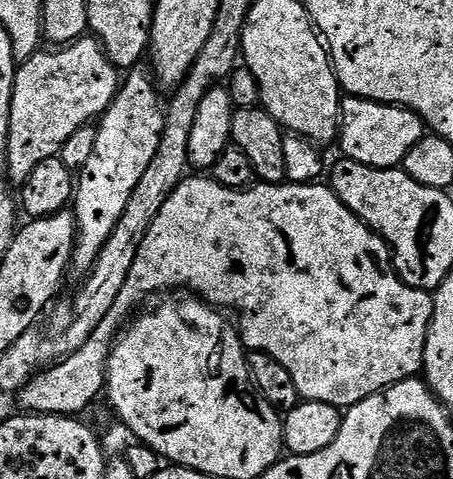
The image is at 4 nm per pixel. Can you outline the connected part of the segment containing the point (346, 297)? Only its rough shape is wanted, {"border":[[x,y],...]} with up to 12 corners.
{"border":[[184,176],[85,347],[82,414],[143,293],[239,312],[304,401],[422,370],[435,306],[334,189]]}

